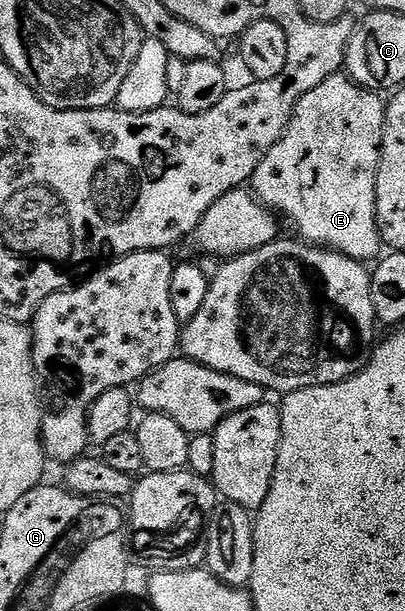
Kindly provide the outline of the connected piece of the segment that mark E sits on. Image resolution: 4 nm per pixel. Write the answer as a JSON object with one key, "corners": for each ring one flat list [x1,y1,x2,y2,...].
{"corners":[[343,73,321,81,317,89,301,97,295,112,291,114,285,133,279,138,277,145,273,145,269,153,265,153,261,165,257,165,257,169,251,174,250,190,264,207,278,213,284,220,287,218,299,230,300,240,316,247,325,247,328,251,339,251,350,259,374,260,380,254,379,247,381,248,375,186,386,120,387,108,376,92,359,87]]}

